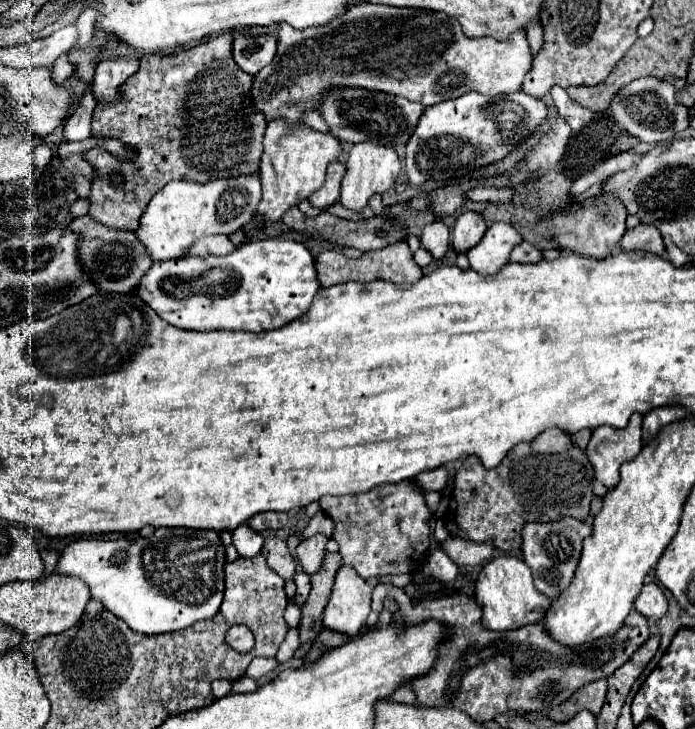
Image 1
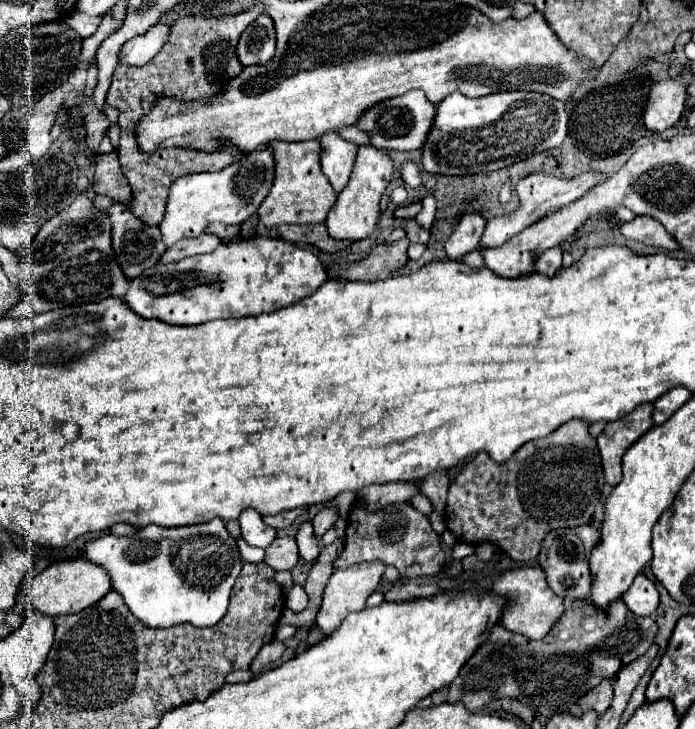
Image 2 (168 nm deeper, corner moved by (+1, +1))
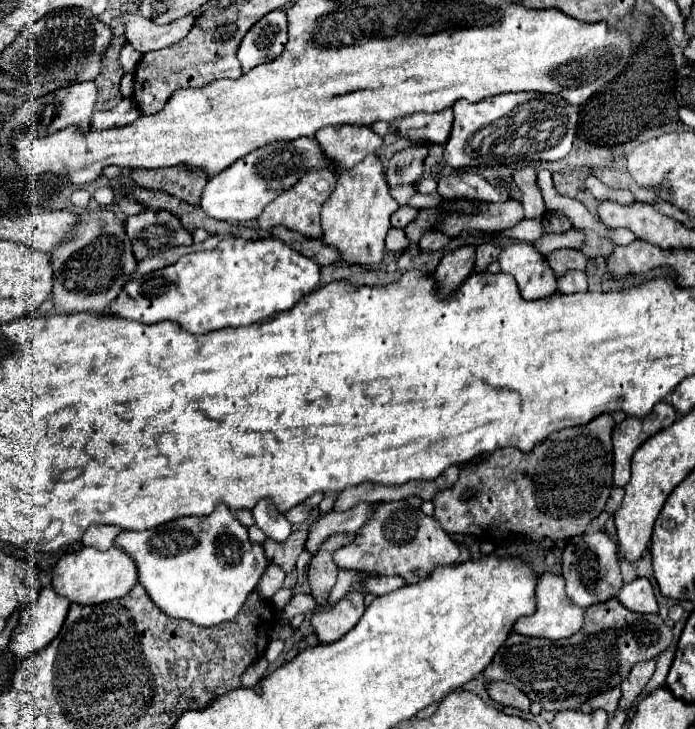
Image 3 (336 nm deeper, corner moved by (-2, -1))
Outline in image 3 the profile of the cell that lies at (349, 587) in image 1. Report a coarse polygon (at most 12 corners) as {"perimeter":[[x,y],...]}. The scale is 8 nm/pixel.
{"perimeter":[[354,590],[330,608],[312,612],[320,644],[332,644],[364,614],[364,594]]}

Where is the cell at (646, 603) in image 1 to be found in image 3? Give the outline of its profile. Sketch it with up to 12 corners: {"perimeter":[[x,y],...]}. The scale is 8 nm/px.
{"perimeter":[[646,578],[624,584],[618,600],[640,614],[658,612]]}

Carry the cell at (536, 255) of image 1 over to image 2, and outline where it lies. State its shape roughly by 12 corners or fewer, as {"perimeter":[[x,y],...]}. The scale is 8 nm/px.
{"perimeter":[[561,248],[545,250],[535,270],[553,274],[561,268]]}

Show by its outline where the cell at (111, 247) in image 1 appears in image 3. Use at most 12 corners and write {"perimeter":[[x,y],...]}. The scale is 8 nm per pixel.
{"perimeter":[[168,210],[126,220],[136,260],[192,244],[192,232]]}

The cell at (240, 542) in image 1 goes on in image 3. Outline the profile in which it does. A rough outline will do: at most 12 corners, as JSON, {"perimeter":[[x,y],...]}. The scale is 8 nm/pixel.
{"perimeter":[[260,500],[252,512],[268,538],[282,542],[292,524],[272,502]]}

